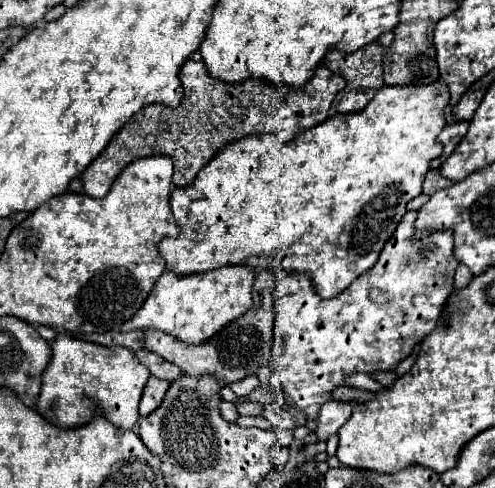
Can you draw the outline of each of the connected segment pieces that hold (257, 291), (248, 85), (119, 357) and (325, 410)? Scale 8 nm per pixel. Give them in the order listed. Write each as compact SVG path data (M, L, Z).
M266 268L260 270L254 280L254 304L252 308L240 316L234 324L220 330L214 338L200 342L200 346L184 346L178 338L170 338L160 330L146 330L146 348L180 366L190 376L214 376L220 384L232 384L244 380L246 376L254 376L262 366L270 364L274 350L274 286L276 286L276 270Z
M192 58L182 66L180 82L184 88L184 98L178 108L164 104L144 106L114 134L108 146L80 174L82 186L88 196L104 198L124 166L152 154L170 156L174 162L173 184L177 187L190 186L200 168L210 162L210 158L228 142L234 142L248 134L266 132L286 132L290 140L306 128L324 122L330 114L334 96L346 86L344 78L340 74L334 74L326 66L318 66L302 88L278 86L274 82L266 84L264 80L256 78L228 84L224 80L212 78L206 70L206 64Z
M66 332L56 334L56 338L50 342L52 358L42 372L42 390L36 402L38 412L52 424L74 428L90 422L94 408L90 408L90 398L96 400L102 406L102 414L118 428L122 430L134 430L138 416L138 402L142 396L142 390L150 378L150 372L132 350L126 350L124 346L108 348L102 344L84 342L78 338L72 338Z
M330 400L322 406L322 414L318 414L318 420L316 420L316 438L318 442L326 442L332 434L338 432L338 428L350 418L350 412L352 412L352 404L350 402L336 402L336 400Z

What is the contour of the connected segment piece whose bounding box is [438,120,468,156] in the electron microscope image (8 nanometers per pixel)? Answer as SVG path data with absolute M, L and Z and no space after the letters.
M466 120L444 126L444 130L442 130L440 136L438 136L438 142L442 142L442 146L444 146L444 156L452 154L452 150L454 150L456 144L464 138L466 132L468 132L468 122L466 122Z

